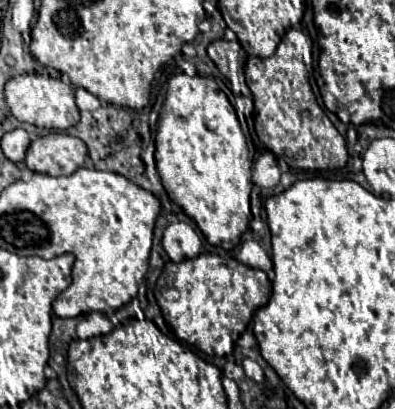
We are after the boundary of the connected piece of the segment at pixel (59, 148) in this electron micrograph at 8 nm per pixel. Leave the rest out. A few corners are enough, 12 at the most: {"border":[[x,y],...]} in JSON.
{"border":[[53,132],[31,142],[25,164],[61,176],[81,168],[81,138]]}

